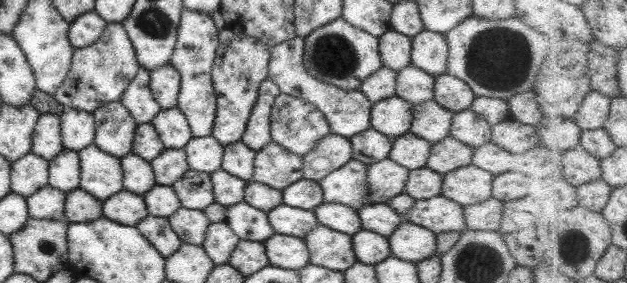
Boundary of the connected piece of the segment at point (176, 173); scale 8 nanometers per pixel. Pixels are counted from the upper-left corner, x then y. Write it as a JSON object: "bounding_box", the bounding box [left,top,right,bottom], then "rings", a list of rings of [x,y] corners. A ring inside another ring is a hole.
{"bounding_box":[149,150,189,186],"rings":[[[163,150],[149,162],[155,183],[161,186],[171,186],[185,171],[189,170],[185,160],[184,150]]]}

